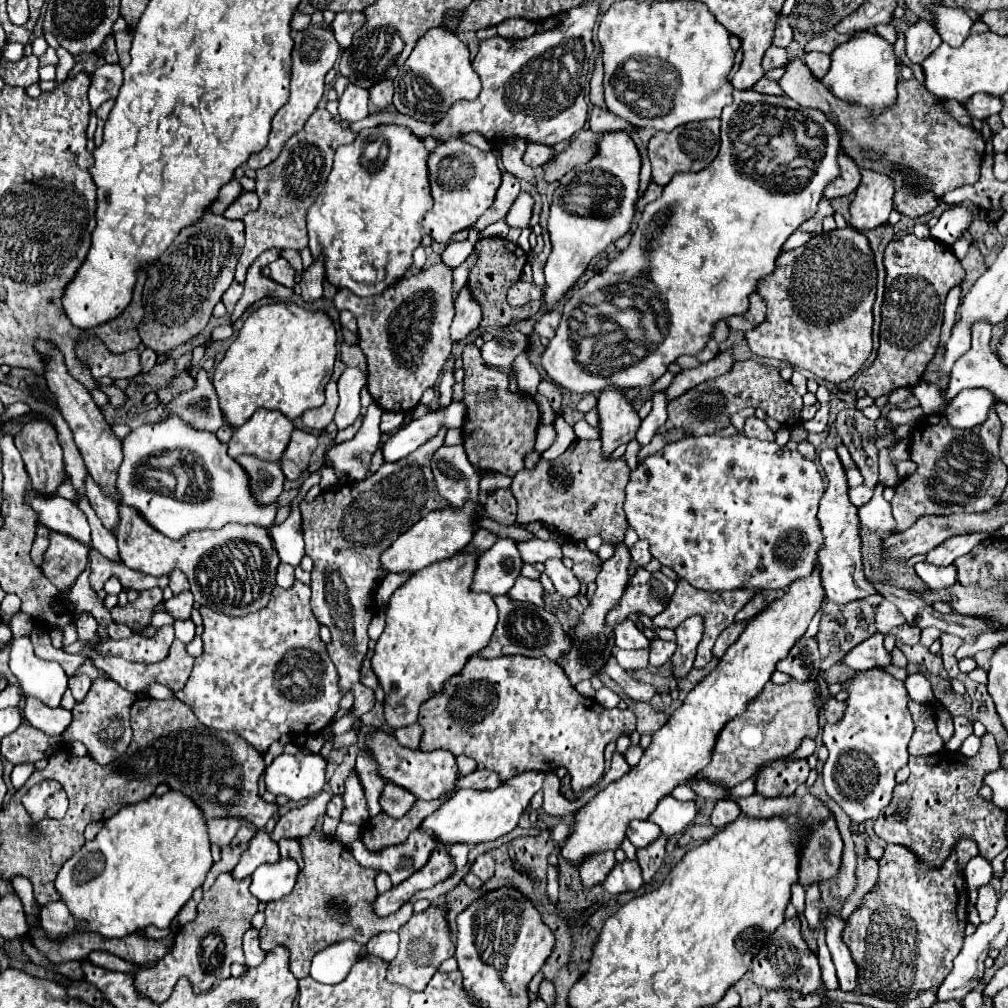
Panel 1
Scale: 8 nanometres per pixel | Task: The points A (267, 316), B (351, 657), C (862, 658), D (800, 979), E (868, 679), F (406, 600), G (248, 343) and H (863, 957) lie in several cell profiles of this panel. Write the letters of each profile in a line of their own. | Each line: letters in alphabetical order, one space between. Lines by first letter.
A G
B
C
D
E
F
H

